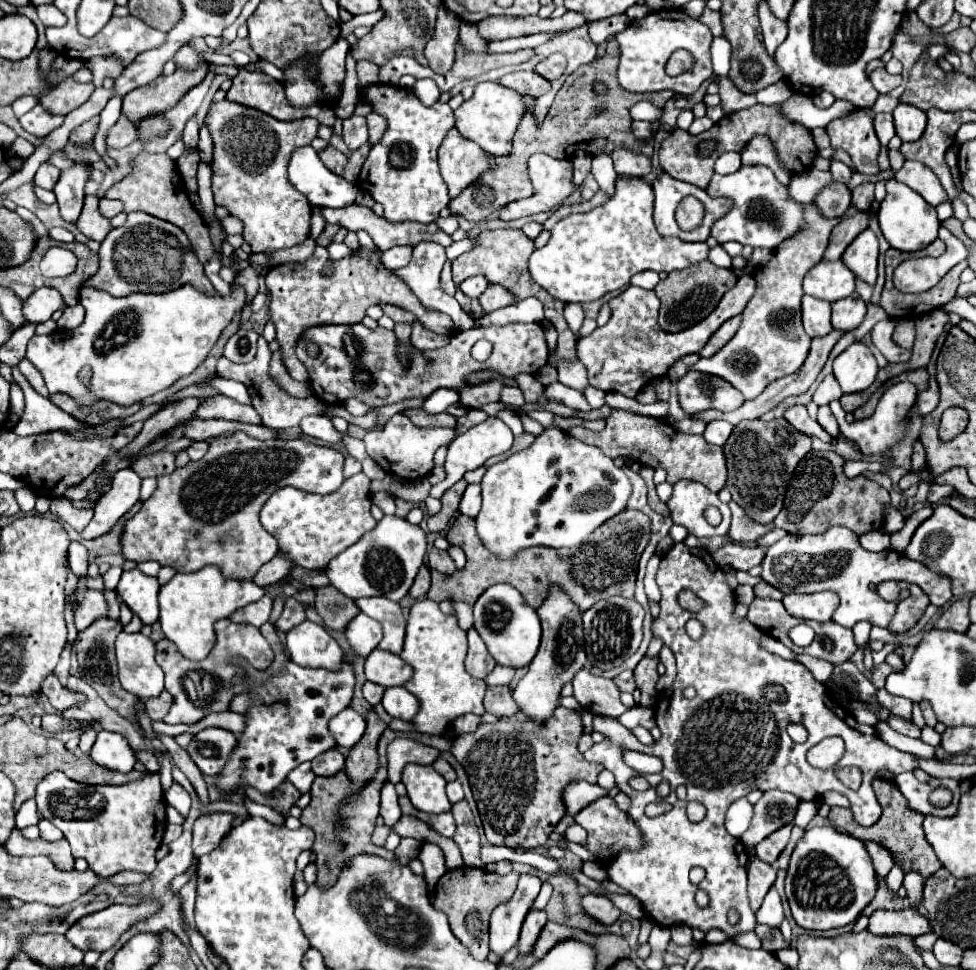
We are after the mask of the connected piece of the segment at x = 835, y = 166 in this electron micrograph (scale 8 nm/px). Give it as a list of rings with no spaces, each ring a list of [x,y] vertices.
[[[831,160],[831,168],[829,170],[831,170],[833,178],[839,180],[839,182],[843,182],[843,184],[847,184],[849,178],[851,178],[851,168],[847,164],[839,162],[839,160]]]

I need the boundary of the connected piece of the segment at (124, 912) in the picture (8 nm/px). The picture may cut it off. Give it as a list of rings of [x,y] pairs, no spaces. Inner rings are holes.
[[[143,902],[139,906],[125,906],[125,904],[113,904],[101,912],[93,912],[77,920],[67,930],[67,940],[75,944],[79,950],[97,950],[105,952],[109,950],[119,936],[135,922],[145,920],[153,912],[157,912],[155,902]]]

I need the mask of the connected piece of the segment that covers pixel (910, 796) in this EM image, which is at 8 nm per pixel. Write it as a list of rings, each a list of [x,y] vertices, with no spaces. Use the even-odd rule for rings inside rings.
[[[905,772],[903,776],[897,776],[895,778],[895,784],[899,784],[899,790],[903,792],[903,796],[907,796],[907,802],[911,804],[911,808],[915,808],[917,812],[923,812],[923,814],[935,814],[935,816],[953,816],[957,812],[957,802],[959,802],[959,782],[957,780],[931,780],[929,784],[921,784],[917,782],[917,778],[913,776],[913,772]],[[937,786],[945,786],[951,790],[953,794],[953,800],[949,806],[945,808],[939,808],[939,806],[933,806],[929,802],[929,796],[931,792],[937,788]]]

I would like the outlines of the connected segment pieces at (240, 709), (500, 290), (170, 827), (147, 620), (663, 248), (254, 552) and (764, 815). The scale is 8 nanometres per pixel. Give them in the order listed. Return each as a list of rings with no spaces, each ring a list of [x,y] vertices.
[[[241,693],[233,698],[229,710],[232,712],[243,713],[252,702],[253,698],[249,694]]]
[[[489,284],[487,290],[479,296],[479,302],[481,302],[481,306],[483,306],[485,312],[493,312],[497,308],[513,304],[515,302],[515,294],[509,292],[507,288],[499,286],[499,284]]]
[[[167,824],[164,830],[162,843],[169,845],[171,842],[177,840],[182,834],[182,826],[176,824]]]
[[[135,568],[121,574],[121,580],[115,590],[121,596],[121,600],[143,620],[143,624],[153,624],[159,618],[159,586],[161,584],[157,582],[157,578],[147,576]]]
[[[617,178],[621,180],[619,186],[615,186],[613,198],[605,206],[597,206],[595,210],[587,214],[573,214],[563,218],[555,224],[551,230],[551,240],[547,246],[535,250],[529,258],[529,274],[533,280],[545,288],[553,298],[561,302],[591,302],[601,298],[607,292],[619,290],[629,284],[629,278],[643,270],[655,270],[655,272],[671,272],[671,270],[683,270],[689,266],[695,266],[709,256],[709,246],[705,242],[683,242],[679,238],[665,238],[659,236],[653,224],[653,188],[643,178]]]
[[[243,432],[219,436],[211,440],[209,452],[175,474],[157,478],[157,490],[143,502],[141,510],[125,522],[123,556],[127,560],[155,560],[161,566],[173,566],[177,572],[195,572],[203,566],[217,566],[225,578],[253,580],[257,570],[269,562],[279,546],[277,540],[261,526],[259,510],[267,498],[283,486],[295,486],[313,494],[333,494],[343,484],[343,454],[331,446],[319,446],[305,440],[255,440]]]
[[[767,790],[763,794],[763,798],[755,804],[755,814],[753,814],[751,826],[741,836],[743,844],[755,848],[755,844],[759,844],[771,832],[793,822],[797,804],[799,804],[799,798],[793,794],[779,792],[779,790]]]

